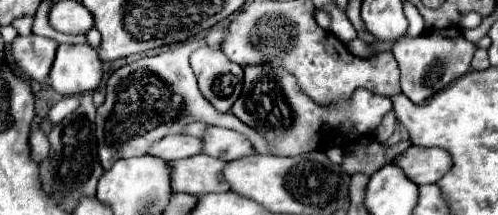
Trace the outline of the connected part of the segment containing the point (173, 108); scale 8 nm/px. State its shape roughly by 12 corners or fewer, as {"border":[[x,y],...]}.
{"border":[[191,38],[111,74],[97,108],[109,170],[191,120],[267,142],[201,96]]}

